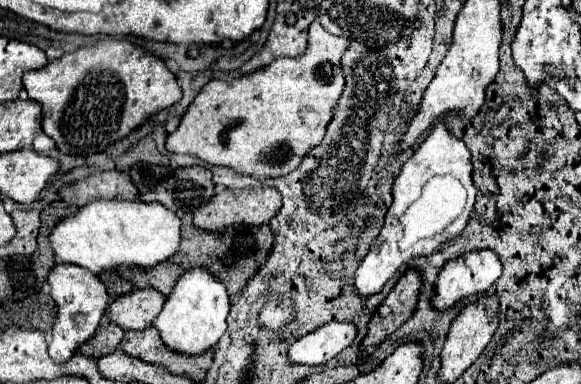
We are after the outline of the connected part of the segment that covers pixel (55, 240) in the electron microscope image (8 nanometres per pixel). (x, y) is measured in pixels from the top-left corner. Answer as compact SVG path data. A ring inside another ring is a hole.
M97 199L77 209L71 217L63 217L53 227L49 241L57 263L75 263L99 275L119 265L153 267L169 259L179 247L179 227L181 221L175 211L161 203Z

